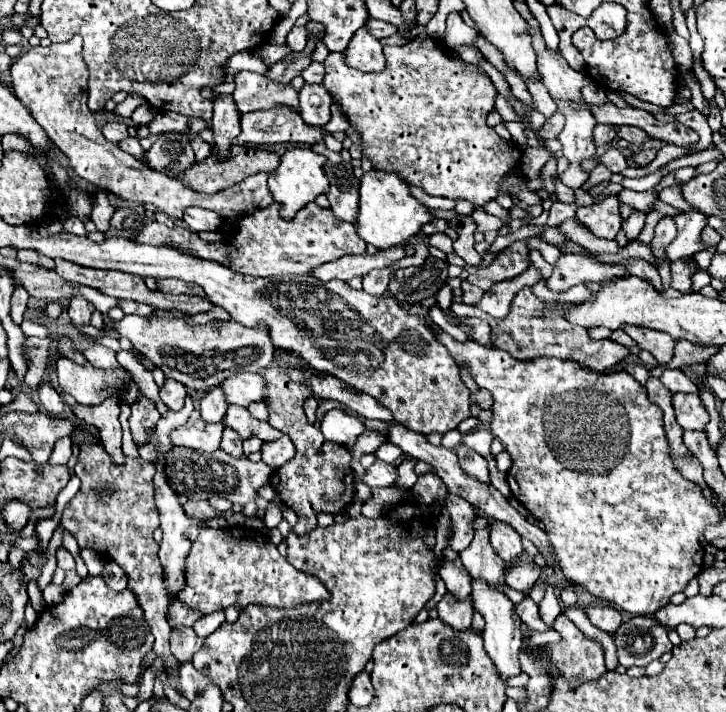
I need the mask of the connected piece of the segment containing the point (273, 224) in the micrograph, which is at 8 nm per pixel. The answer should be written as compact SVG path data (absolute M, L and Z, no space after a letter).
M272 203L254 215L248 215L238 221L236 231L230 239L222 239L216 243L202 241L196 233L192 233L186 227L166 227L158 221L146 221L144 227L138 231L134 243L148 243L148 245L168 245L174 249L182 249L184 253L192 253L200 259L218 261L226 265L228 269L244 275L254 277L274 277L274 275L308 275L316 267L336 261L344 255L360 255L364 253L364 247L360 247L360 237L356 235L356 229L340 221L332 209L318 207L316 203L308 203L302 207L294 219L284 219L280 215L282 205Z

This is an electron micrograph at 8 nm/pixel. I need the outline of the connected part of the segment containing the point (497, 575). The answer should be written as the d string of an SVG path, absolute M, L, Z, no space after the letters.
M476 517L476 533L468 549L460 553L460 561L470 571L472 579L486 581L488 585L498 585L506 573L504 559L492 549L486 531L486 517Z

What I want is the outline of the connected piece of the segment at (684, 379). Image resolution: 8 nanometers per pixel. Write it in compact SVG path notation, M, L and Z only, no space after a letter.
M666 369L660 377L660 381L672 391L672 393L700 393L698 385L692 383L692 379L682 369Z

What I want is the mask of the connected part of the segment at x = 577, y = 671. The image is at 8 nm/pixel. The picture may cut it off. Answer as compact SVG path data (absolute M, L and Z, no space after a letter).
M558 615L554 629L562 635L562 641L546 645L548 657L552 657L552 663L572 681L572 685L596 679L606 671L602 647L584 637L584 633L576 629L568 617Z

